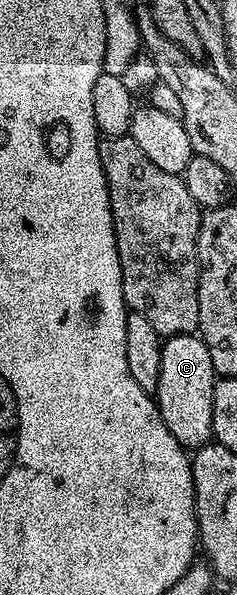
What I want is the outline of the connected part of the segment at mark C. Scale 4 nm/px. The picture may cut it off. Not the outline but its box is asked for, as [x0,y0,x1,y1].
[157,335,215,450]

